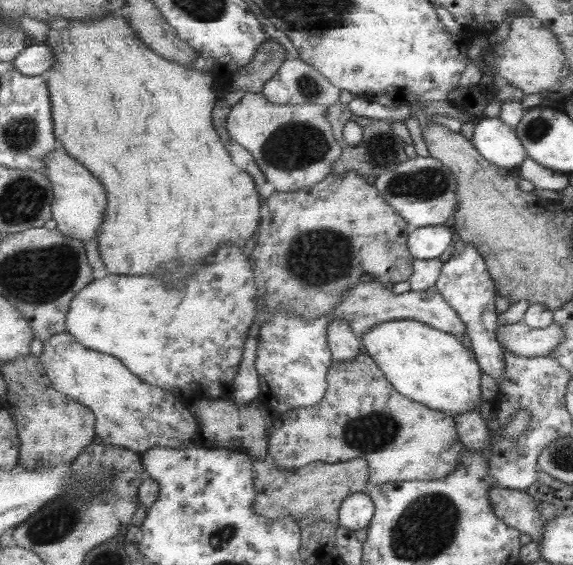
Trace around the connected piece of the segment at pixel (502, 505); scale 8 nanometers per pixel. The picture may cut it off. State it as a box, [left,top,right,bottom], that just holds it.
[489,488,544,542]

